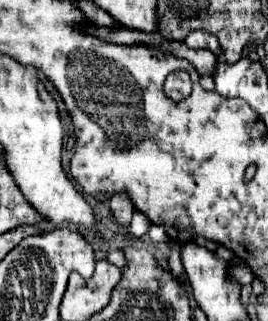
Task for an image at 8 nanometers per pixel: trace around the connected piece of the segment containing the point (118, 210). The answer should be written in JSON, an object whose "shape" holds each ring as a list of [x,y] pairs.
{"shape":[[[115,194],[111,200],[109,200],[109,206],[111,206],[111,212],[115,216],[115,220],[129,228],[129,222],[131,222],[131,216],[133,216],[133,204],[131,200],[127,198],[127,194]]]}

